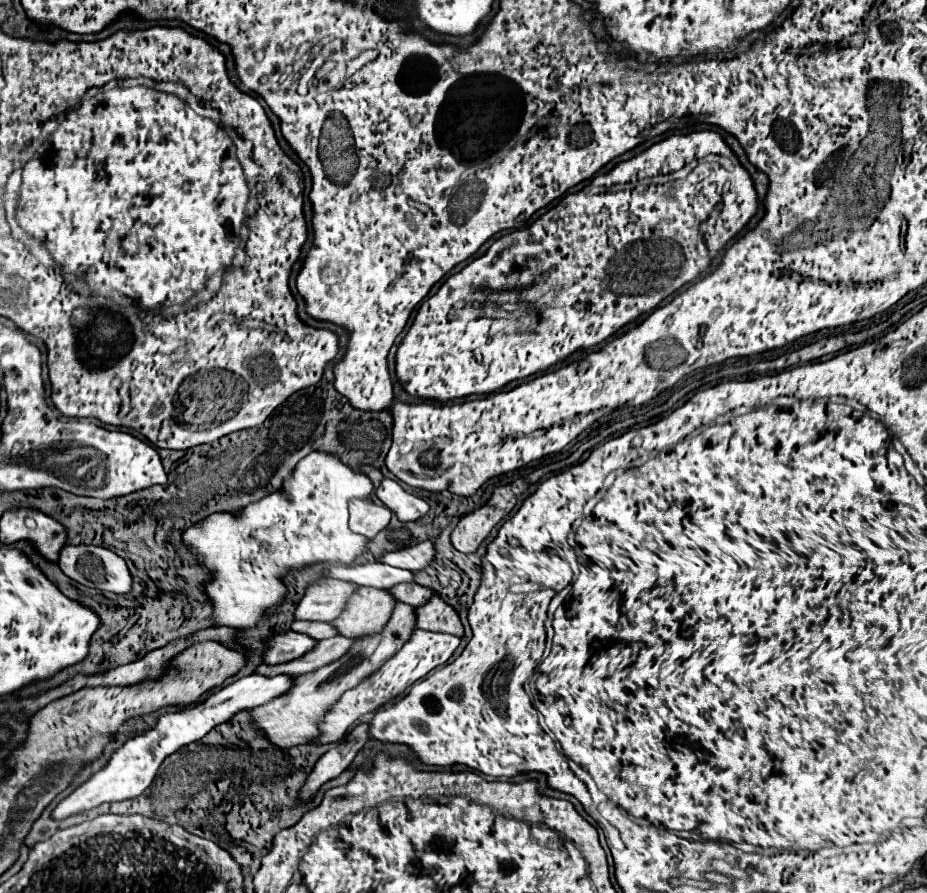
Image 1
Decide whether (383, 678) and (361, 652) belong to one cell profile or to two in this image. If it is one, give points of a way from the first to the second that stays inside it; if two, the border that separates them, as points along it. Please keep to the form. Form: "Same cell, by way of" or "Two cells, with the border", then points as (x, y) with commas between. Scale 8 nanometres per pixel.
Two cells, with the border (334, 705), (336, 705), (338, 699), (346, 691), (357, 687), (361, 680), (371, 677), (386, 661), (392, 659), (409, 641), (414, 630)

